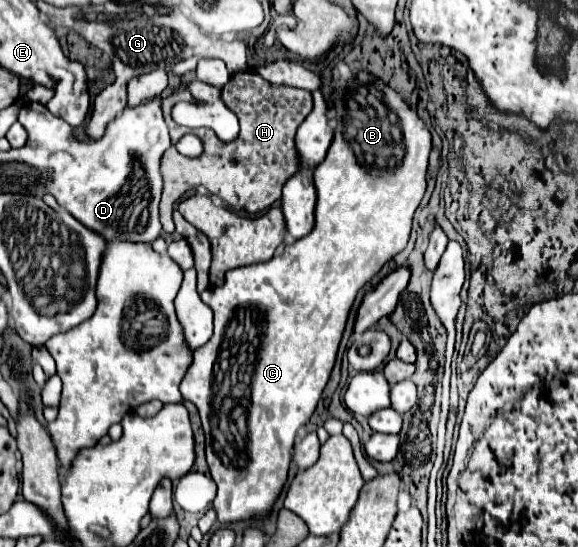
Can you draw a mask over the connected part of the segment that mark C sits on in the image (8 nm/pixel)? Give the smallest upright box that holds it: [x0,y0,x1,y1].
[181,77,431,521]

